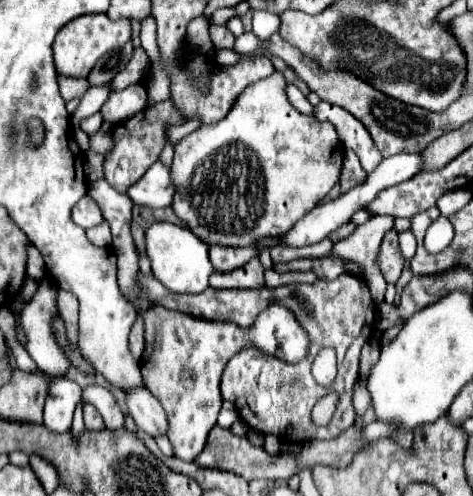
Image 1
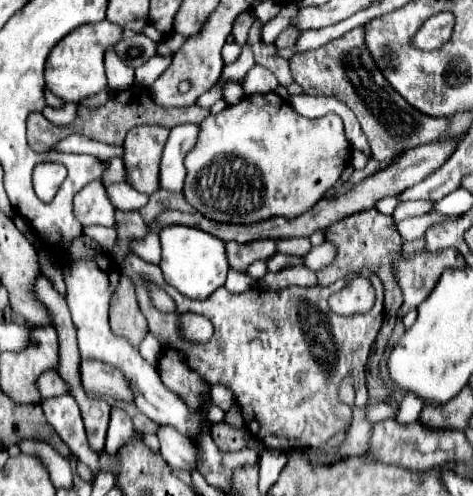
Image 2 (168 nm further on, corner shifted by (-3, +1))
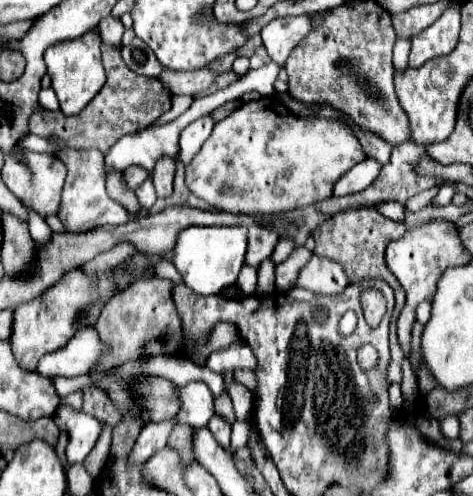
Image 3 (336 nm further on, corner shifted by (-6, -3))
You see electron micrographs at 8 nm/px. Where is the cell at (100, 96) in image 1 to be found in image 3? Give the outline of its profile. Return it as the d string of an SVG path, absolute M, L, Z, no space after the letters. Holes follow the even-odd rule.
M108 15L106 19L100 21L98 31L102 35L102 41L110 47L120 47L122 45L122 35L124 35L124 25L120 23L120 19Z

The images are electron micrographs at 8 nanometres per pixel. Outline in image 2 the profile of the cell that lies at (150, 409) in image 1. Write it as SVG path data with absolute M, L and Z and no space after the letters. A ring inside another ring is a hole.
M159 425L157 437L161 443L161 455L171 467L187 473L197 469L197 449L183 435L177 435L173 427Z

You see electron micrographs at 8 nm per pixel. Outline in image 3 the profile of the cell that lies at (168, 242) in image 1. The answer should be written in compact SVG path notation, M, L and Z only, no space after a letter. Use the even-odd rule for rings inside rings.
M188 227L178 235L172 263L182 275L182 281L188 289L192 289L196 295L214 295L236 283L240 267L244 265L244 253L246 253L246 229L244 227Z

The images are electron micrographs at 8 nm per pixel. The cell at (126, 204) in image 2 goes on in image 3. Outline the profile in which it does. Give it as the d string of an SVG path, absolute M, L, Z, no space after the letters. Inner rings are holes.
M146 179L138 189L136 189L136 197L140 201L140 205L144 209L150 209L154 203L156 203L156 193L154 193L154 187L152 187L152 181Z

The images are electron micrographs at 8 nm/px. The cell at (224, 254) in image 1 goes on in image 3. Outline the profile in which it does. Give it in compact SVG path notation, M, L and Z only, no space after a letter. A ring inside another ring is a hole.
M250 227L248 229L248 255L246 265L258 267L264 259L268 259L278 243L276 231L268 227Z

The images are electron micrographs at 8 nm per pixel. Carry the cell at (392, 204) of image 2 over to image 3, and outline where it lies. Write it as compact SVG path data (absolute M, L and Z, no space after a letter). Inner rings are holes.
M434 186L430 190L426 190L413 196L407 201L406 207L412 212L419 211L438 194L439 189L439 186Z

